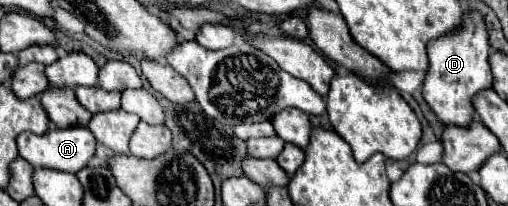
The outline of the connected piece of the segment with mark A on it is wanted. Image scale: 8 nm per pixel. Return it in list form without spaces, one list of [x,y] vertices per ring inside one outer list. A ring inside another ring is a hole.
[[[71,127],[71,129],[51,129],[45,135],[33,135],[33,133],[21,133],[17,137],[19,155],[29,161],[35,169],[57,169],[67,173],[79,173],[83,167],[87,167],[89,159],[95,155],[95,137],[87,127]]]

